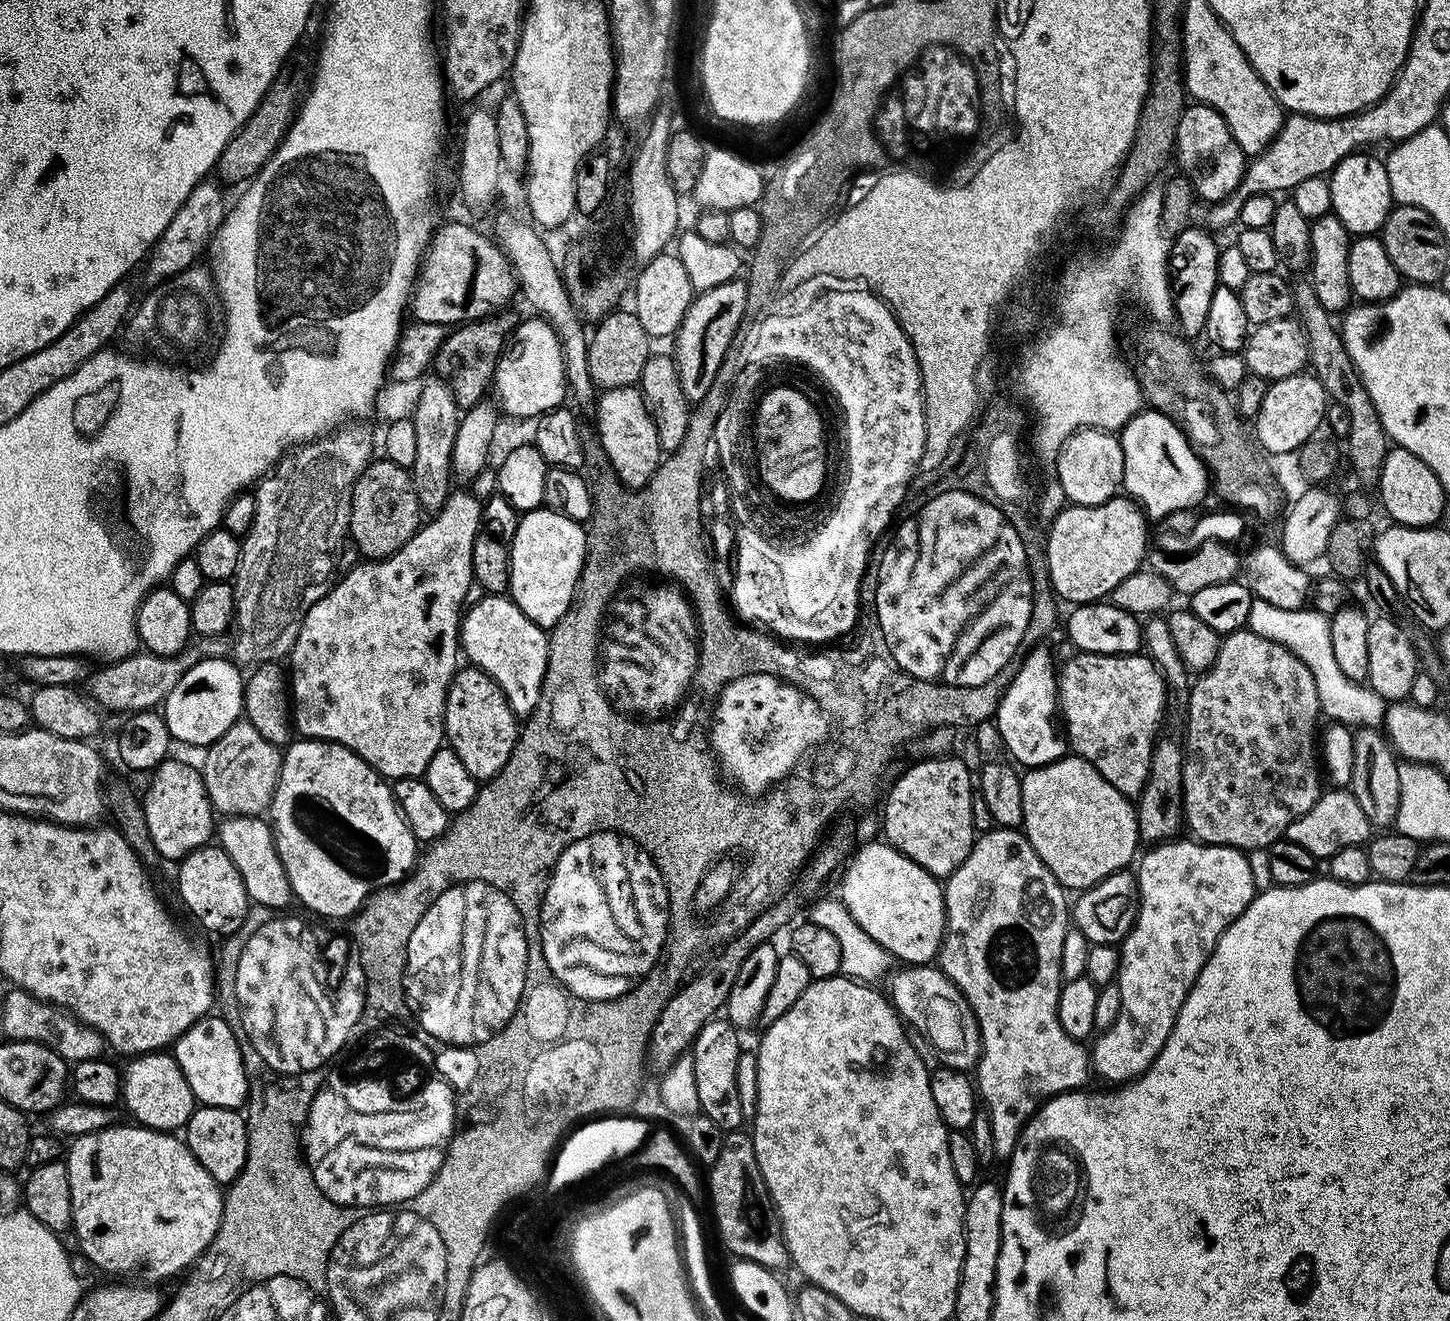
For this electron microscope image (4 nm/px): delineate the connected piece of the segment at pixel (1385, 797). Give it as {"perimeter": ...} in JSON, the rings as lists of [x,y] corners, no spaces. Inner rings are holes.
{"perimeter":[[[1372,726],[1357,727],[1352,734],[1352,773],[1348,784],[1358,806],[1362,808],[1362,814],[1366,814],[1366,818],[1377,829],[1387,829],[1396,819],[1400,801],[1399,773],[1397,757],[1385,733]]]}

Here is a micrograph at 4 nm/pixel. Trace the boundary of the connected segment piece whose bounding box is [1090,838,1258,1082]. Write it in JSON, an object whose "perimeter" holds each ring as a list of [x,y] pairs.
{"perimeter":[[[1169,838],[1156,842],[1144,857],[1139,857],[1134,879],[1134,896],[1140,899],[1136,904],[1136,921],[1120,944],[1120,965],[1116,968],[1116,988],[1120,991],[1120,1013],[1116,1021],[1091,1041],[1090,1068],[1093,1073],[1105,1076],[1112,1082],[1124,1082],[1135,1077],[1138,1072],[1136,1063],[1140,1060],[1140,1047],[1144,1035],[1160,1020],[1160,1015],[1171,1009],[1172,995],[1180,984],[1180,979],[1189,972],[1199,969],[1206,954],[1206,945],[1220,935],[1222,929],[1237,915],[1258,890],[1252,881],[1252,868],[1243,851],[1221,844],[1201,844],[1195,838],[1180,840]]]}

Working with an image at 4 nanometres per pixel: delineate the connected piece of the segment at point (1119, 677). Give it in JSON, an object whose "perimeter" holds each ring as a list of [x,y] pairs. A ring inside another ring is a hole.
{"perimeter":[[[1077,651],[1072,655],[1076,656],[1070,657],[1058,668],[1058,712],[1062,717],[1062,732],[1067,747],[1090,762],[1090,766],[1094,766],[1094,770],[1110,782],[1110,786],[1125,794],[1139,793],[1148,778],[1152,746],[1166,715],[1168,691],[1164,686],[1164,675],[1151,656],[1139,651],[1120,654]]]}

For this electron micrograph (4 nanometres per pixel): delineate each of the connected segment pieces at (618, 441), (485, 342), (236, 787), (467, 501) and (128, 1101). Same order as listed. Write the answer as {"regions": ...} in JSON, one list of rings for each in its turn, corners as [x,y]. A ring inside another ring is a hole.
{"regions":[[[[639,387],[607,389],[599,397],[595,408],[596,425],[594,428],[600,435],[606,454],[609,455],[612,469],[620,477],[621,482],[629,488],[641,487],[641,484],[655,471],[662,456],[662,449],[654,430],[654,422],[646,410],[644,400],[640,397]]],[[[489,314],[480,320],[472,320],[468,323],[462,323],[448,337],[443,337],[442,343],[437,347],[434,359],[434,372],[439,379],[444,381],[450,391],[454,402],[461,409],[467,410],[473,405],[479,403],[485,396],[484,391],[489,391],[496,375],[496,363],[500,361],[500,354],[504,351],[505,343],[514,327],[514,320],[508,316],[498,316],[502,314]]],[[[241,718],[229,726],[215,742],[207,745],[204,756],[204,789],[208,795],[208,802],[220,814],[240,814],[244,808],[244,787],[259,774],[268,760],[270,745],[267,740],[250,726],[247,720]]],[[[449,491],[447,499],[439,511],[432,516],[433,520],[416,529],[416,533],[399,548],[392,556],[383,558],[368,558],[357,568],[352,568],[336,585],[333,583],[325,596],[317,595],[303,609],[295,629],[296,641],[292,644],[292,653],[288,656],[287,667],[290,669],[290,720],[300,731],[299,735],[314,740],[329,740],[331,744],[340,744],[348,748],[358,758],[362,758],[371,768],[385,778],[404,778],[419,776],[424,773],[429,758],[436,749],[441,747],[444,734],[444,694],[448,683],[457,671],[456,652],[458,656],[458,637],[462,609],[465,607],[464,595],[468,587],[473,587],[472,578],[472,543],[482,528],[482,504],[468,492]]],[[[149,1050],[137,1055],[122,1068],[122,1079],[118,1092],[124,1096],[124,1104],[133,1112],[141,1125],[161,1130],[171,1127],[179,1114],[180,1108],[188,1110],[193,1107],[194,1097],[182,1070],[176,1064],[176,1057],[164,1050]],[[164,1108],[164,1110],[160,1110]]]]}

